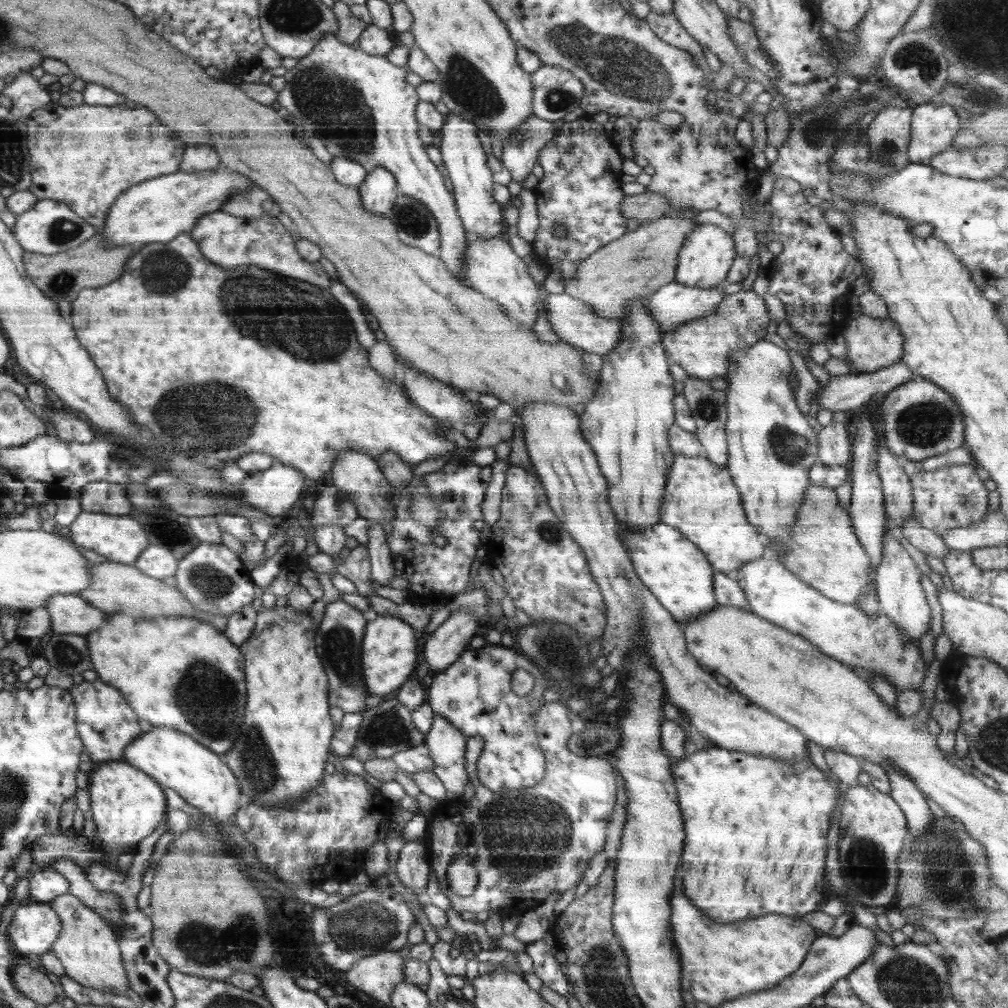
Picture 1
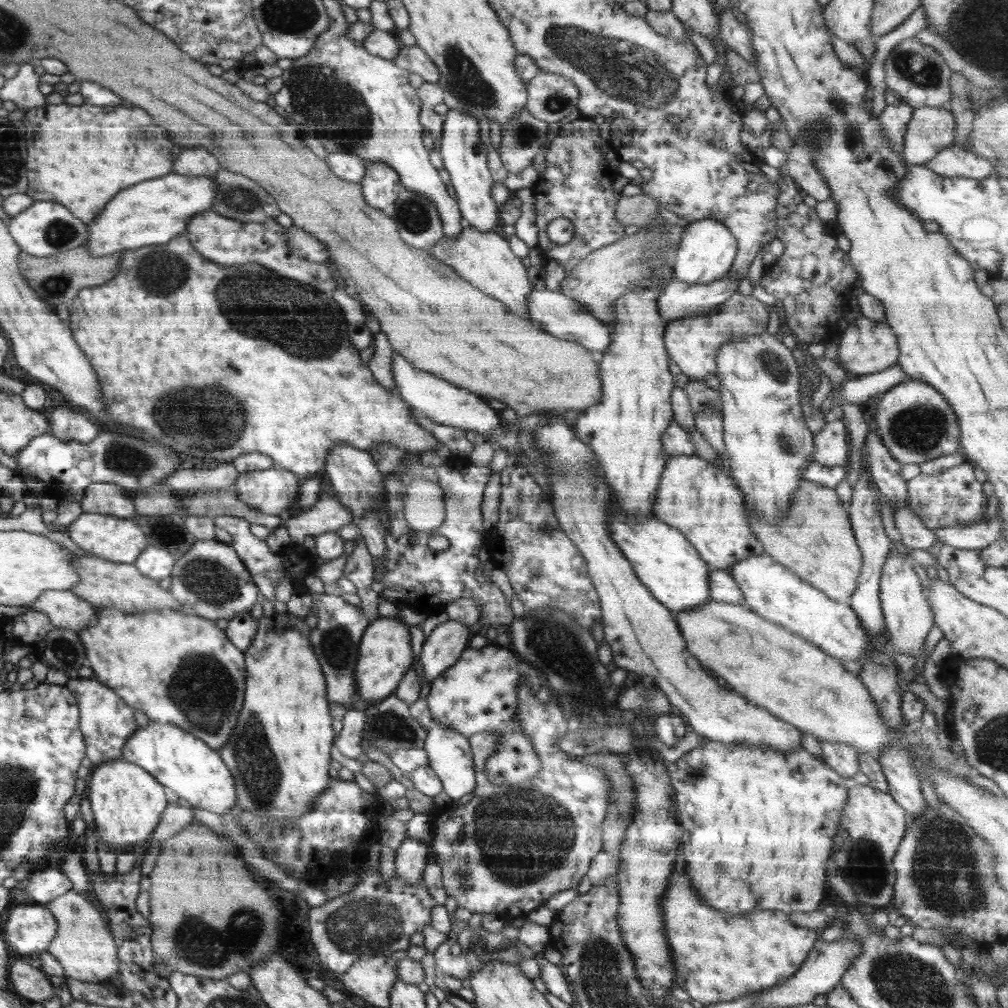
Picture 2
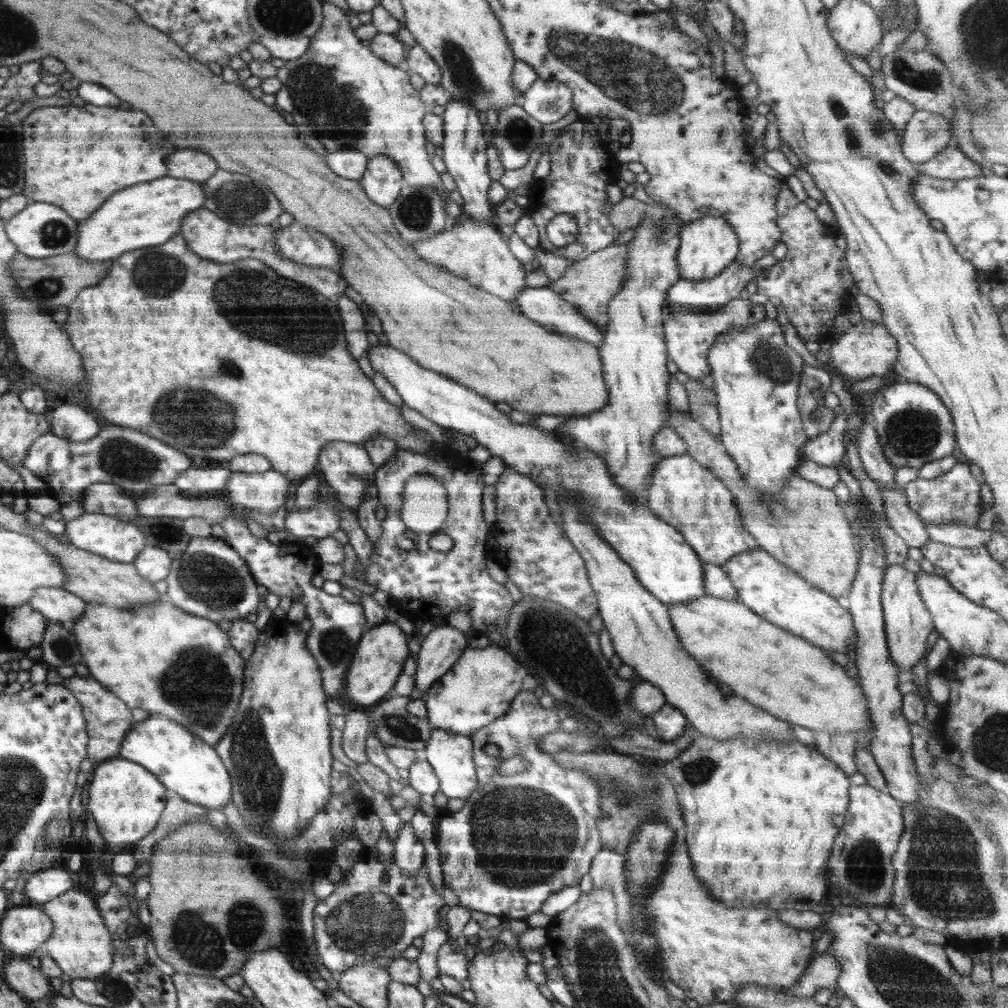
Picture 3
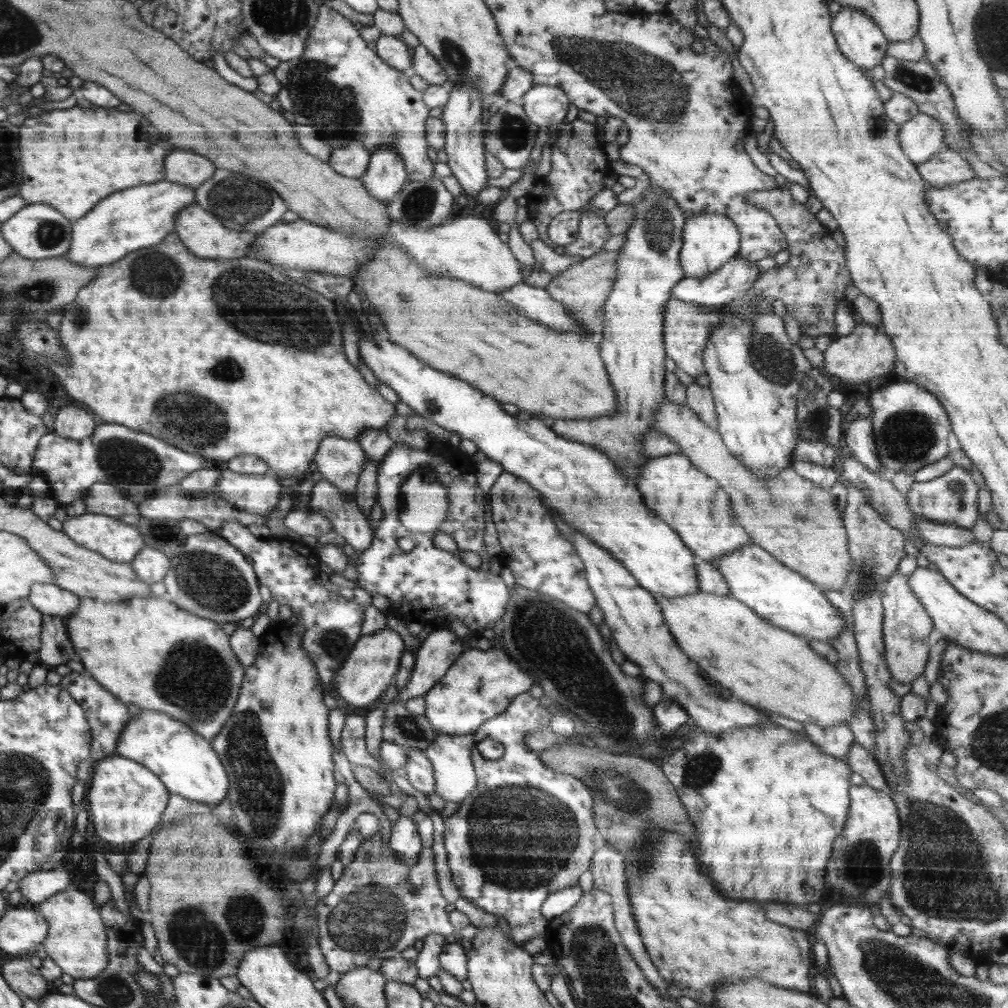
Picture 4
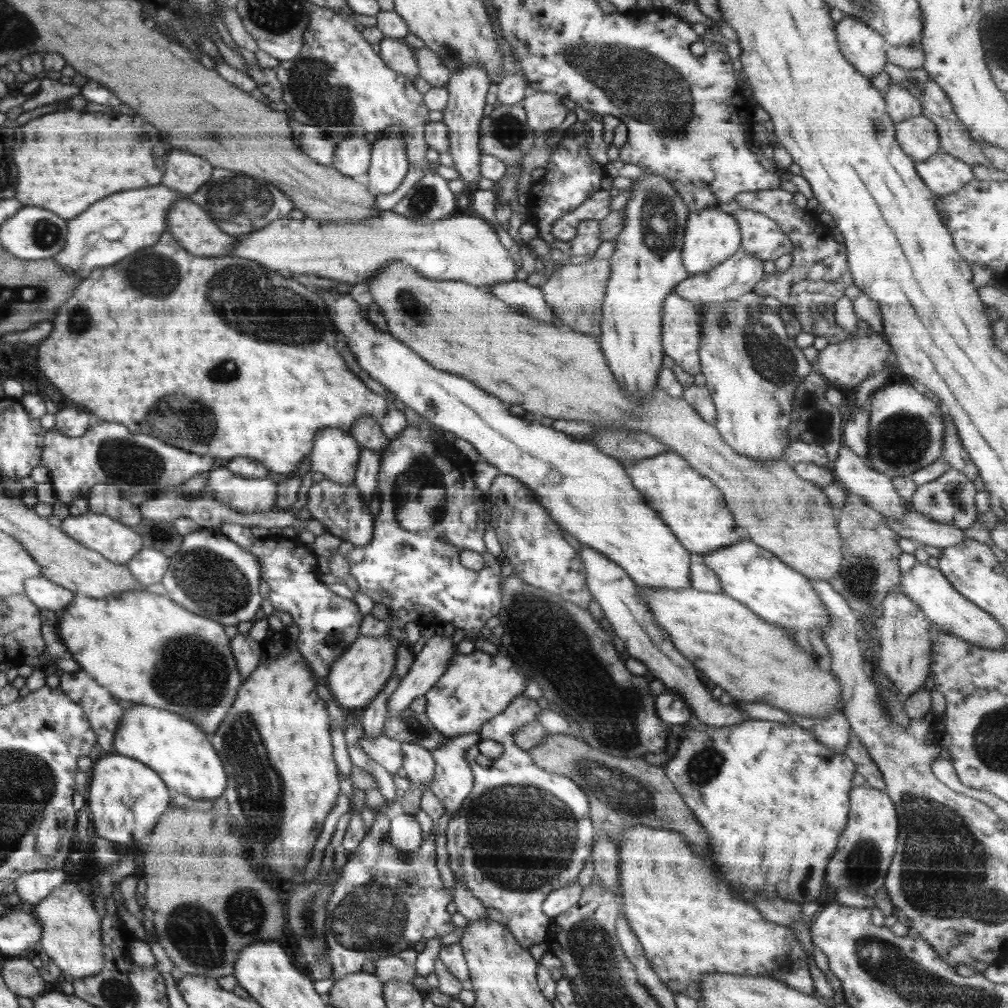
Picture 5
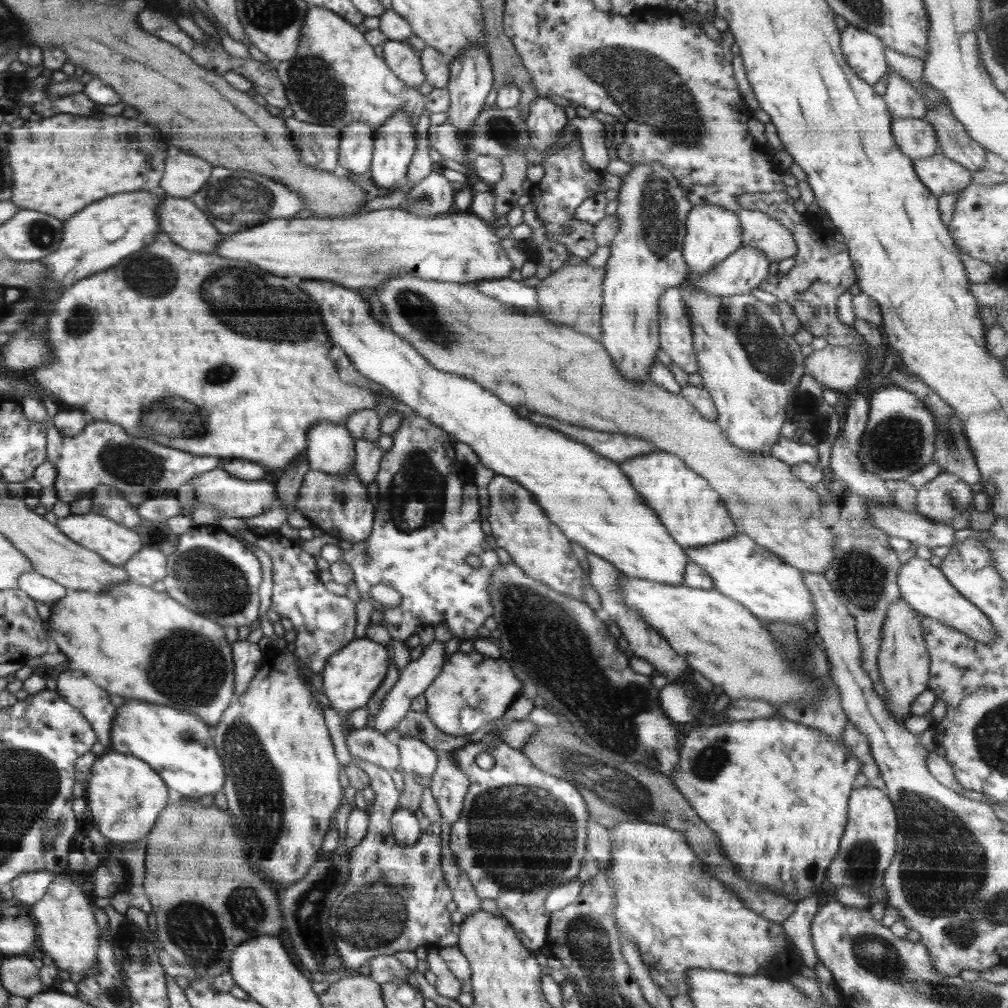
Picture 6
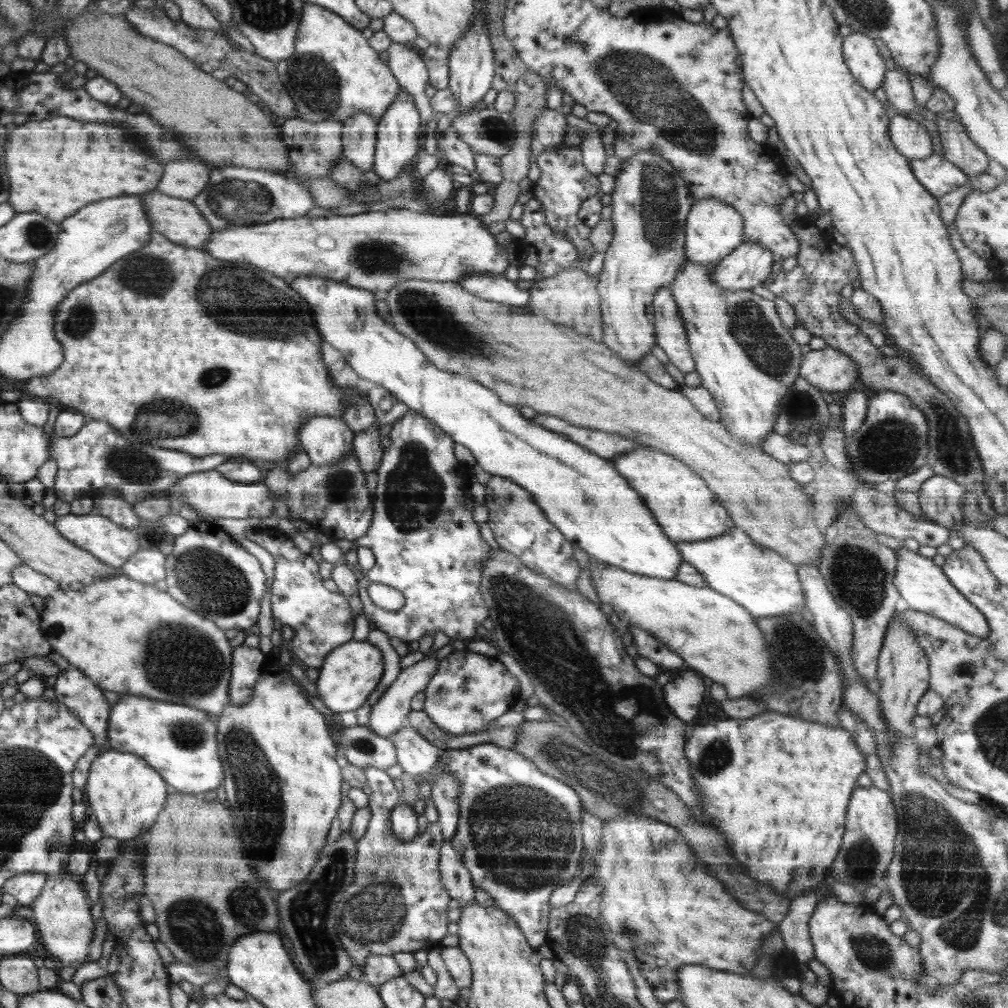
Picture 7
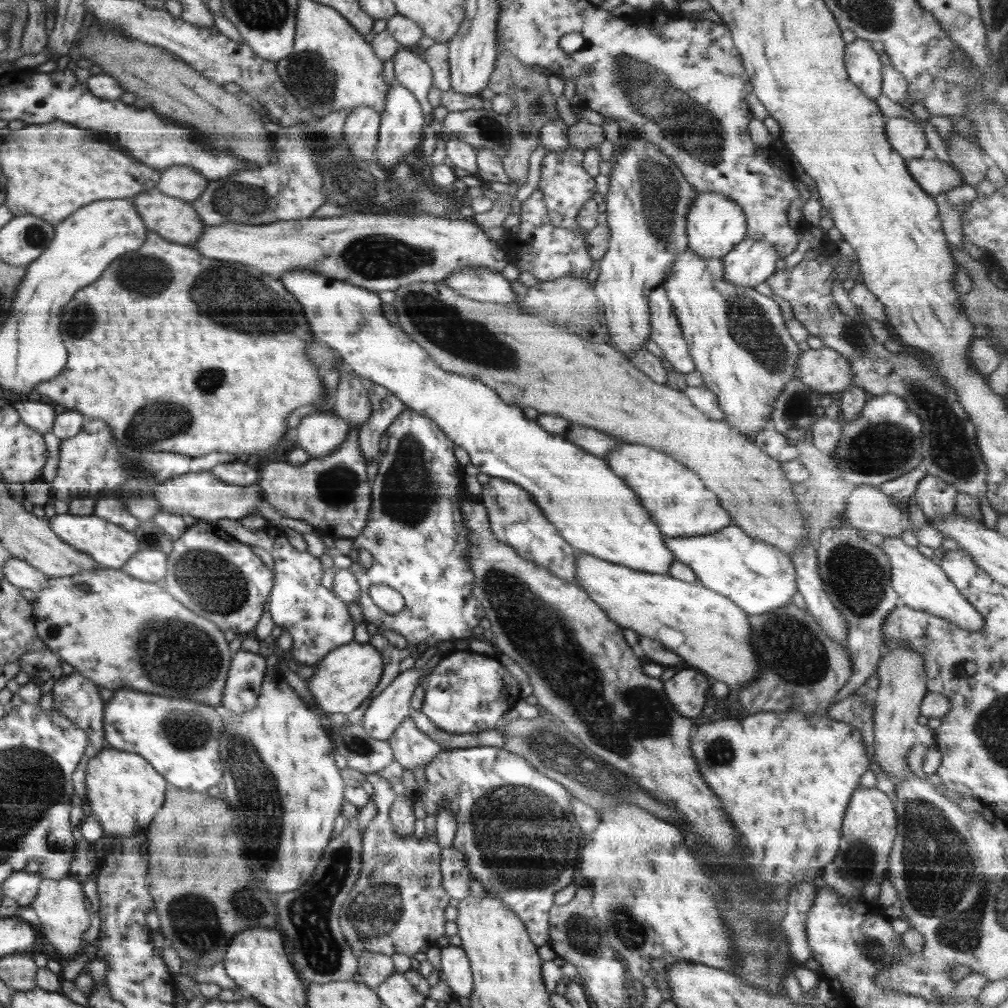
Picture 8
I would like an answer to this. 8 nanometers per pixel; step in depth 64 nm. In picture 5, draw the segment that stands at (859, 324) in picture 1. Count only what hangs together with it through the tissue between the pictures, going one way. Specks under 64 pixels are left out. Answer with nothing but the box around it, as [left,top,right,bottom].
[812,330,894,388]

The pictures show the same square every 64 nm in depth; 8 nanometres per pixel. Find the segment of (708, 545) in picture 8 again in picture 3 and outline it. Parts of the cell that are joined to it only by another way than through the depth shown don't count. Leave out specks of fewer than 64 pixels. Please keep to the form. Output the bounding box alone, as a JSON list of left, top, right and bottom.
[720,546,856,654]

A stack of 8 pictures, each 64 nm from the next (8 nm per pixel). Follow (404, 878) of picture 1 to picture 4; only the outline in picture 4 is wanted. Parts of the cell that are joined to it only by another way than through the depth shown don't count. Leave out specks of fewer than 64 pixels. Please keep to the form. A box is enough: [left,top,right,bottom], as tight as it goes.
[390,817,422,865]

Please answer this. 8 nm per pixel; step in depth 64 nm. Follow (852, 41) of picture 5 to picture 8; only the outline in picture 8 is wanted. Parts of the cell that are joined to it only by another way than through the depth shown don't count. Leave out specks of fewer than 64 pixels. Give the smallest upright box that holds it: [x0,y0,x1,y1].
[844,38,885,102]

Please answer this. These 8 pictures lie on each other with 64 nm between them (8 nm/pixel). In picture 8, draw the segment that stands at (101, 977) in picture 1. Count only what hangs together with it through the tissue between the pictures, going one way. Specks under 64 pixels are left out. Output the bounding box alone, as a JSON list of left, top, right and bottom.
[30,877,90,960]

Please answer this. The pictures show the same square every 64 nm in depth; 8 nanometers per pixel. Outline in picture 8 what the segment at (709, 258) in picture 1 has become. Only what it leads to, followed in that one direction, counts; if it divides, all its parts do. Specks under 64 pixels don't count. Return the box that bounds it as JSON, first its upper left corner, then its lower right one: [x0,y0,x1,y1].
[687,192,746,258]

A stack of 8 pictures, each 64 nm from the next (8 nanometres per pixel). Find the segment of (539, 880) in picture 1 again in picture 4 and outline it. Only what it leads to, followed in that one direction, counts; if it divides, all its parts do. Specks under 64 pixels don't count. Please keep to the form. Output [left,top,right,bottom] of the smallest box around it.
[444,691,601,945]

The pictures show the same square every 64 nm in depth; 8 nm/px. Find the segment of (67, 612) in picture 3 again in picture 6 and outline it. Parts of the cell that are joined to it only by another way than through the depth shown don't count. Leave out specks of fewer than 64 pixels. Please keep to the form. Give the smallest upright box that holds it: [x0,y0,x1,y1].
[18,570,67,606]

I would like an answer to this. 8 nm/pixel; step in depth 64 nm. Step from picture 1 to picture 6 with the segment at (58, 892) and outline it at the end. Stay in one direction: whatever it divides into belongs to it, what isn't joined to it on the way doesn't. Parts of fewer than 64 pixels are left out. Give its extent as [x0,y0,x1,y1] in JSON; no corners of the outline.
[8,871,55,904]

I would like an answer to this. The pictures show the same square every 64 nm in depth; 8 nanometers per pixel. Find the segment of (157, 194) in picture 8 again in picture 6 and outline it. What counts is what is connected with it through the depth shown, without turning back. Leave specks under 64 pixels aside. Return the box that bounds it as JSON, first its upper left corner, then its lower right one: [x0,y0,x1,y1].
[156,195,222,254]

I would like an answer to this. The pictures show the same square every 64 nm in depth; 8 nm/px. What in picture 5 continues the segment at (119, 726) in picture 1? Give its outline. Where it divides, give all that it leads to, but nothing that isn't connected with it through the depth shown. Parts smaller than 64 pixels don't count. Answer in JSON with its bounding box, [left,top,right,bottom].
[59,670,123,757]

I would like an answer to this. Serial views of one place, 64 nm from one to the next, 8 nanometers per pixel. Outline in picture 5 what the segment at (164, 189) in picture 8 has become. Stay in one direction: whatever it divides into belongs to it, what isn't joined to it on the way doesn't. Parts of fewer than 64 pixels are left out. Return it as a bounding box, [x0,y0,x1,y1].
[161,150,214,194]

